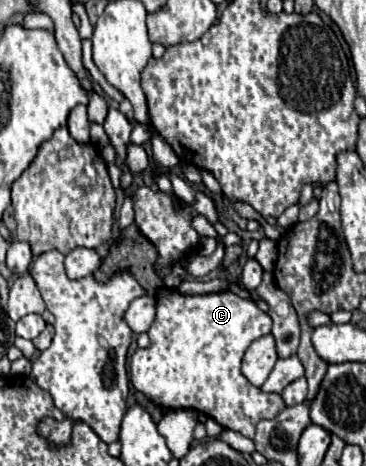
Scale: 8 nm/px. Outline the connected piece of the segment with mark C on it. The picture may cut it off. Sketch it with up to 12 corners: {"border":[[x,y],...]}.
{"border":[[158,289],[132,385],[254,437],[284,409],[242,373],[272,319]]}

